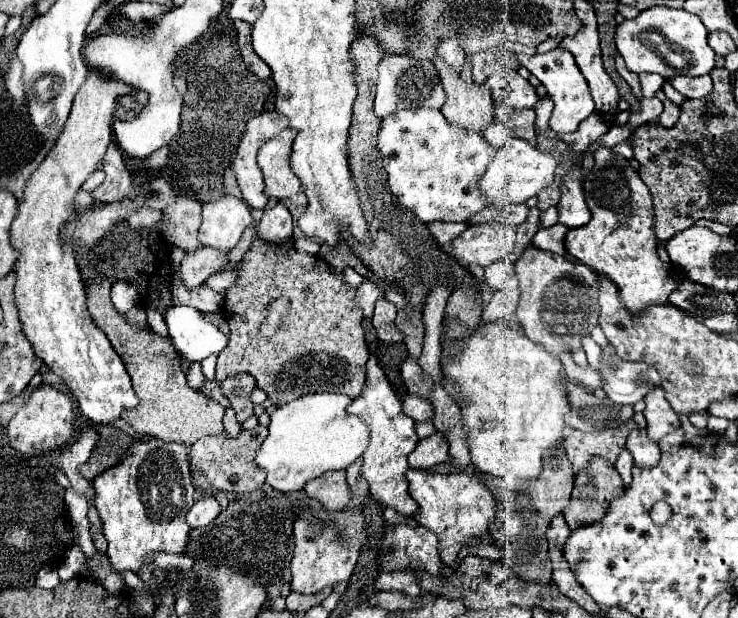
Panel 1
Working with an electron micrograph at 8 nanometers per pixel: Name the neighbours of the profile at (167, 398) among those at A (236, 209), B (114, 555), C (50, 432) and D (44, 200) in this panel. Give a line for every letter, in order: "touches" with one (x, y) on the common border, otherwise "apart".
A: apart
B: touches (165, 441)
C: apart
D: touches (114, 351)

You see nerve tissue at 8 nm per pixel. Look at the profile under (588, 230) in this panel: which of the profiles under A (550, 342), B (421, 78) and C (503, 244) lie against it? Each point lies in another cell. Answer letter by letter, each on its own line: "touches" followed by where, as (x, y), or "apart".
A: touches (583, 263)
B: apart
C: apart

